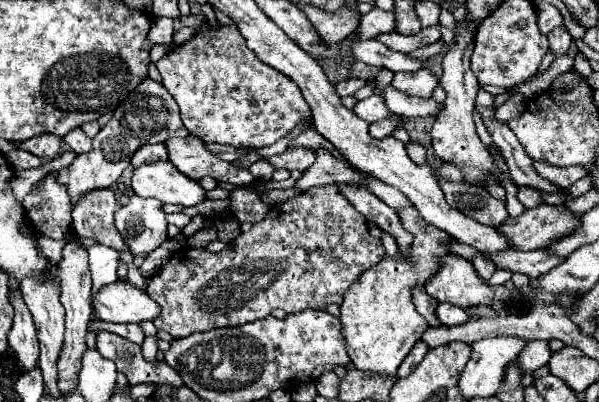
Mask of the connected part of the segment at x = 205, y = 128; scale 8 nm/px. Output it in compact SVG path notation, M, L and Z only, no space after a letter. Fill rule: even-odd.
M204 24L192 40L160 58L156 68L162 76L164 88L180 106L180 118L184 126L192 136L198 136L204 142L230 144L236 148L262 148L286 136L300 120L312 116L306 100L300 96L300 88L296 88L288 76L278 74L274 68L268 68L264 62L260 62L256 54L244 44L244 38L236 26L224 28L218 24L212 30L208 24Z

